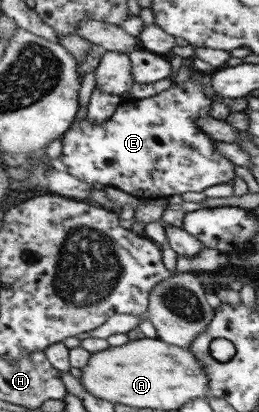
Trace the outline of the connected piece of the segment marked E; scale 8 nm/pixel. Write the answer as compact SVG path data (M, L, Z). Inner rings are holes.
M189 78L180 85L172 83L170 88L148 98L122 101L103 123L94 124L88 119L72 121L61 134L61 154L57 165L70 176L92 184L113 186L130 196L143 201L156 201L182 192L203 192L208 186L232 180L232 162L226 160L214 147L216 141L194 124L194 119L208 115L212 100L205 97L201 84Z

